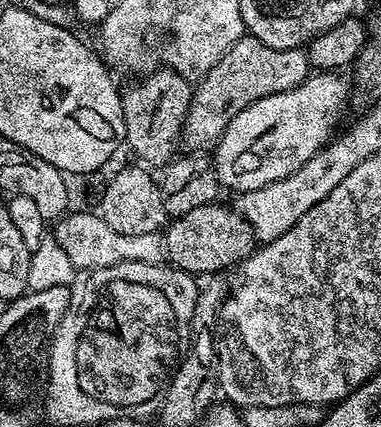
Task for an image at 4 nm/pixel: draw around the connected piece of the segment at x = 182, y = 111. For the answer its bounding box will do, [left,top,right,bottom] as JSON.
[122,69,194,169]

